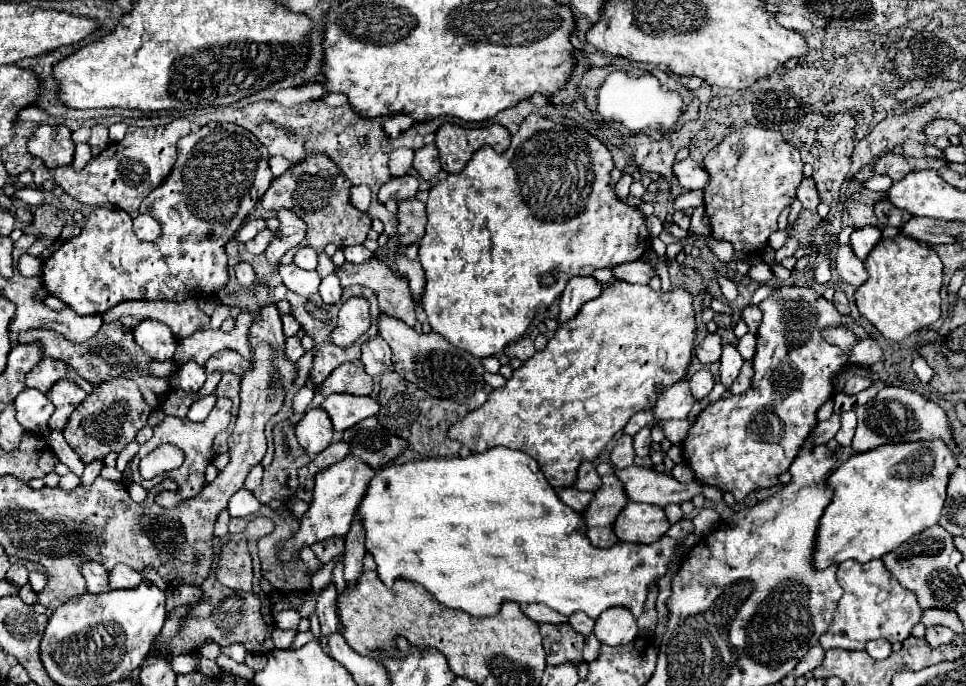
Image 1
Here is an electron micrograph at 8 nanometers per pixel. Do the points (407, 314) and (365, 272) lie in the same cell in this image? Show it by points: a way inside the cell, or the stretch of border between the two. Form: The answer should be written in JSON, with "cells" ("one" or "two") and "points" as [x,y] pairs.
{"cells":"one","points":[[399,290]]}

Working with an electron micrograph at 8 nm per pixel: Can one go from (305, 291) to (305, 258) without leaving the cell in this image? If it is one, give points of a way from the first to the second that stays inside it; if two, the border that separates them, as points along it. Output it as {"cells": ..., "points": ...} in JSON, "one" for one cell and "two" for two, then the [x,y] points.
{"cells":"two","points":[[293,262],[294,265],[296,265],[296,267],[300,267],[300,269],[316,270]]}

